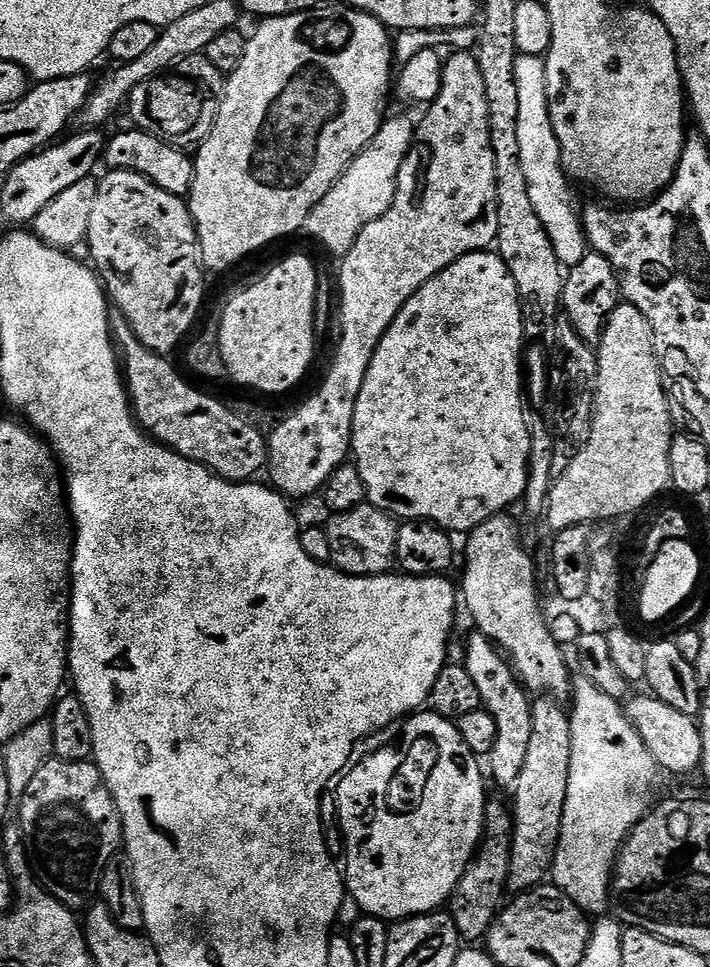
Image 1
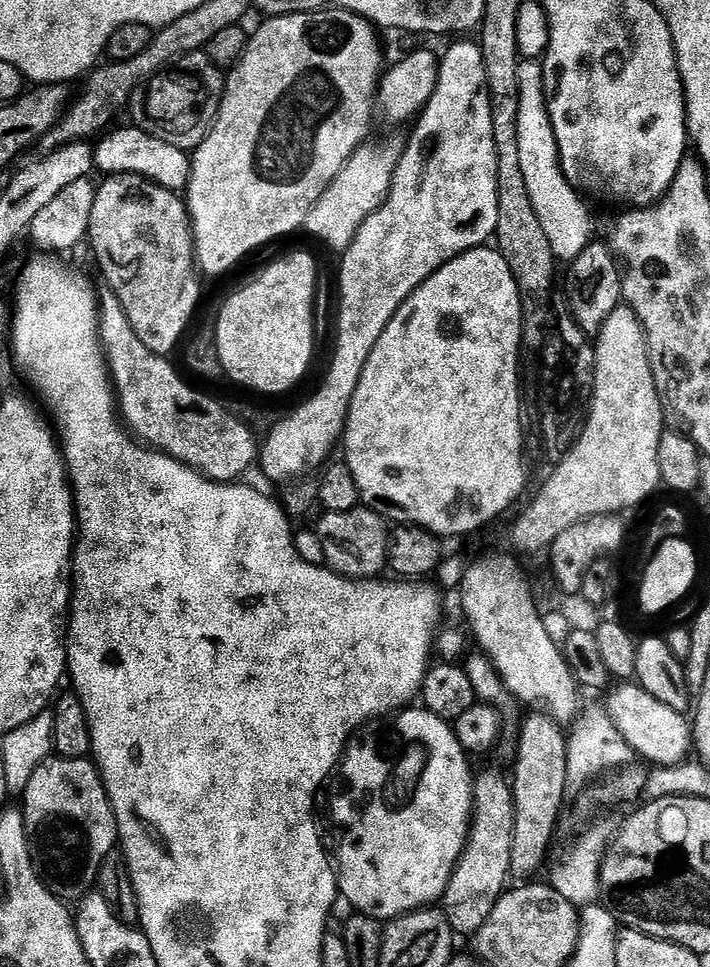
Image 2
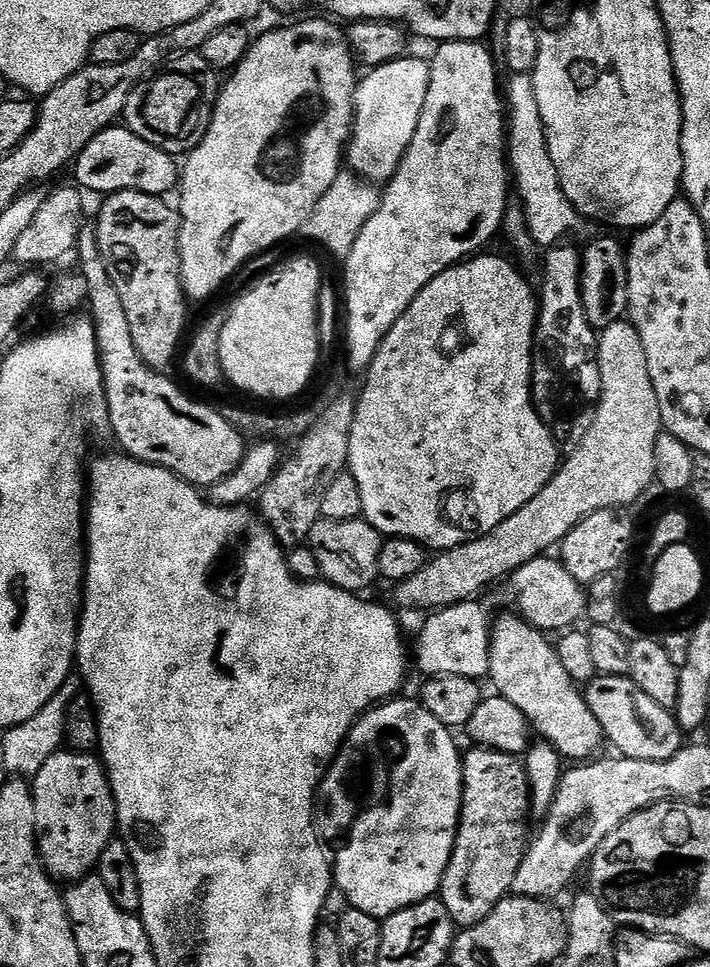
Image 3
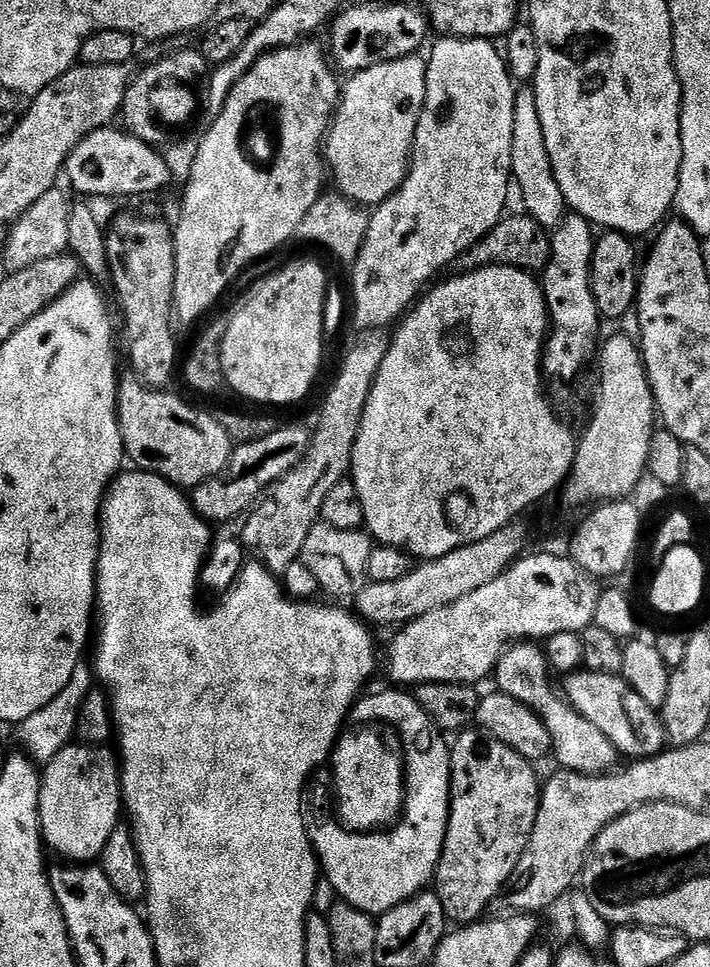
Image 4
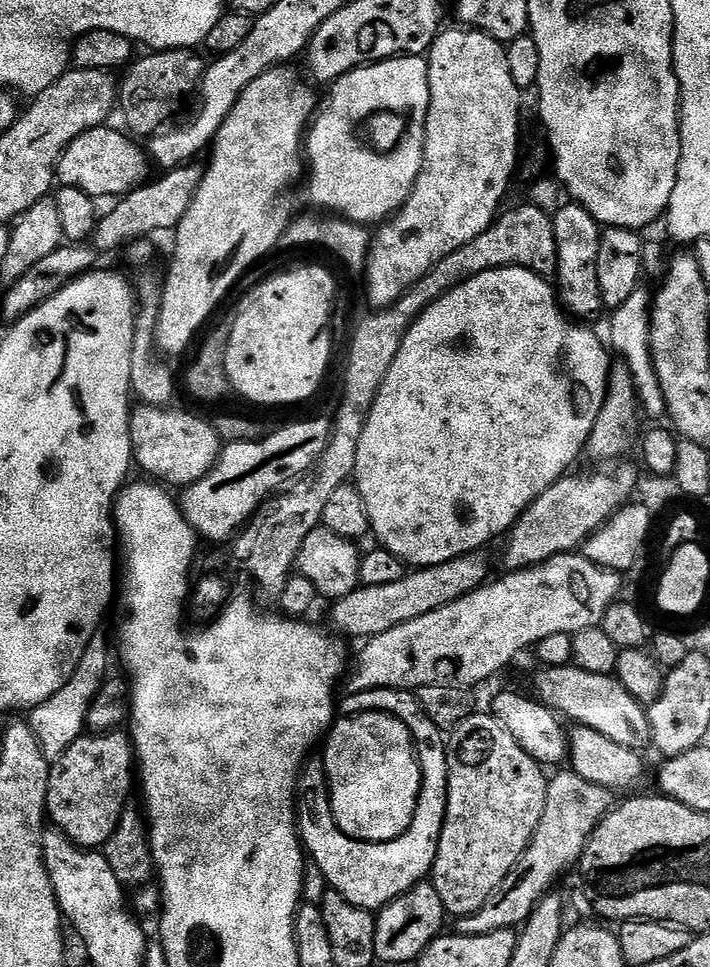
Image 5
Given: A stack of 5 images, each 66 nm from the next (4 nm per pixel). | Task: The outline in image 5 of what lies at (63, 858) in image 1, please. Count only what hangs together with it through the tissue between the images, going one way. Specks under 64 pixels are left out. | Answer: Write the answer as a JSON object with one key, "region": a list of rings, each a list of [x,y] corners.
{"region":[[[123,731],[80,735],[60,758],[50,764],[47,819],[79,848],[103,849],[110,834],[114,834],[118,826],[118,818],[125,808],[129,807],[128,795],[131,794],[132,788],[134,792],[135,764],[136,749],[132,747],[131,739]]]}

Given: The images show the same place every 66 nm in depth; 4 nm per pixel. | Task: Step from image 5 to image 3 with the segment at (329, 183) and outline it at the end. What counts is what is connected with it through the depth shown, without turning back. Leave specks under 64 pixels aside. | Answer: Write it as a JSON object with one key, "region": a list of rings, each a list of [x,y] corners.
{"region":[[[401,58],[373,67],[356,89],[356,118],[352,139],[346,149],[346,164],[355,175],[368,182],[387,182],[398,170],[414,134],[430,86],[430,64],[425,60]]]}

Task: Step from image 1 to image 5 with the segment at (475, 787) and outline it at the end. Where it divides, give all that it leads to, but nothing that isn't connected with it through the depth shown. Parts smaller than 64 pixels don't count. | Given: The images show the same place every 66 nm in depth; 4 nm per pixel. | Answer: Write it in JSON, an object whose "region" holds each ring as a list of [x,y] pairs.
{"region":[[[379,688],[365,692],[353,692],[339,701],[341,717],[355,716],[358,712],[385,712],[398,718],[412,731],[416,754],[420,757],[422,786],[414,822],[393,844],[368,844],[365,840],[347,840],[346,834],[334,822],[332,801],[328,786],[322,782],[324,765],[312,758],[305,763],[296,782],[298,827],[300,843],[304,845],[311,863],[323,874],[329,889],[354,906],[379,910],[406,894],[415,884],[429,879],[438,854],[438,842],[446,818],[448,805],[448,750],[446,736],[426,718],[426,710],[411,691],[403,688]]]}

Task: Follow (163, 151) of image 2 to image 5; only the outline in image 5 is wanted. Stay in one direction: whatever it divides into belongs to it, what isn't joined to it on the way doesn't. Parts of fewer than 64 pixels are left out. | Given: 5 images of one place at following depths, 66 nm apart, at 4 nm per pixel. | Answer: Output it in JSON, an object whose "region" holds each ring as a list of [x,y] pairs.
{"region":[[[108,127],[95,128],[70,142],[70,146],[56,163],[56,179],[63,187],[86,190],[86,194],[93,198],[101,198],[100,196],[123,198],[149,179],[150,160],[145,149],[143,152],[131,135],[123,131],[115,132]]]}

